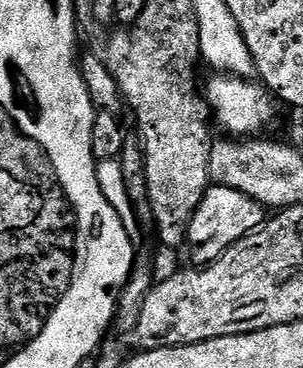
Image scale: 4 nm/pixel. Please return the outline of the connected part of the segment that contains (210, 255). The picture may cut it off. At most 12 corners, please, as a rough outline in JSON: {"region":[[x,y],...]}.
{"region":[[209,184],[188,228],[191,264],[256,232],[264,206]]}

